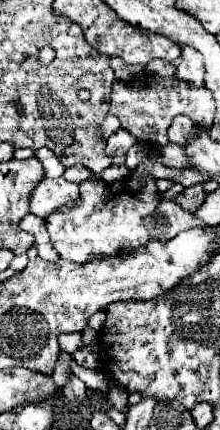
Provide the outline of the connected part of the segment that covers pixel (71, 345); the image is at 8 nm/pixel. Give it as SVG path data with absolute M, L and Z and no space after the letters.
M62 333L58 337L58 345L62 351L68 351L68 353L74 353L78 347L82 347L82 333Z

